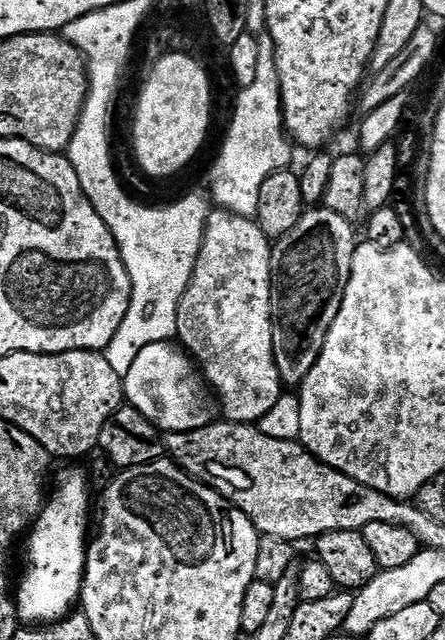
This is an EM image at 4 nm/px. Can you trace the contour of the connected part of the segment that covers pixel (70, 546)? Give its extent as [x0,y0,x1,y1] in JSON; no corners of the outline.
[16,470,90,624]

